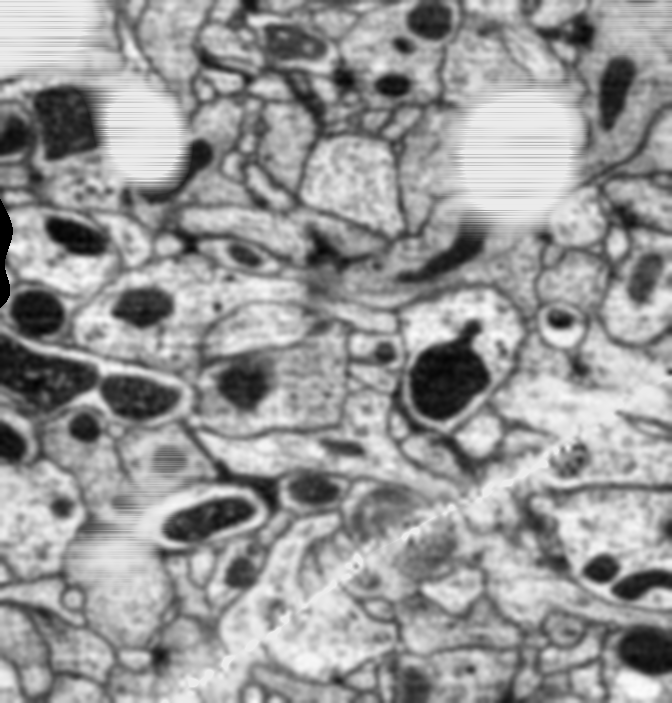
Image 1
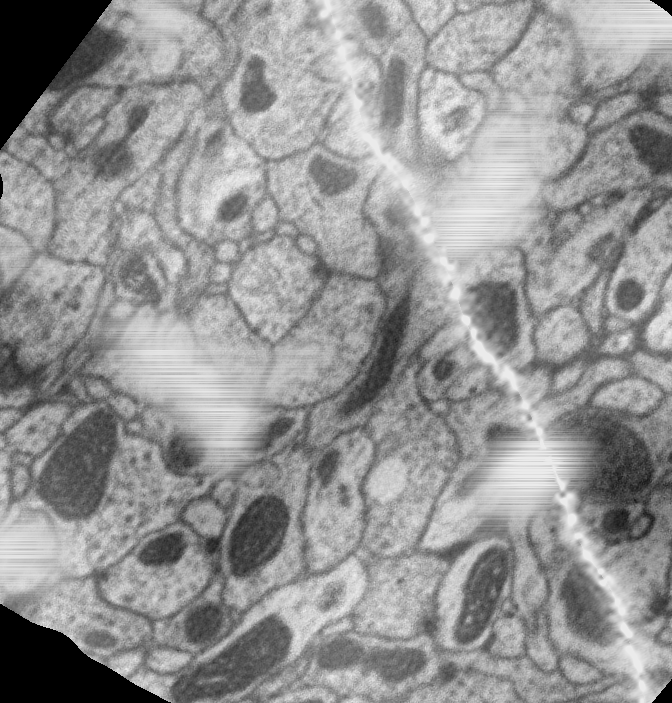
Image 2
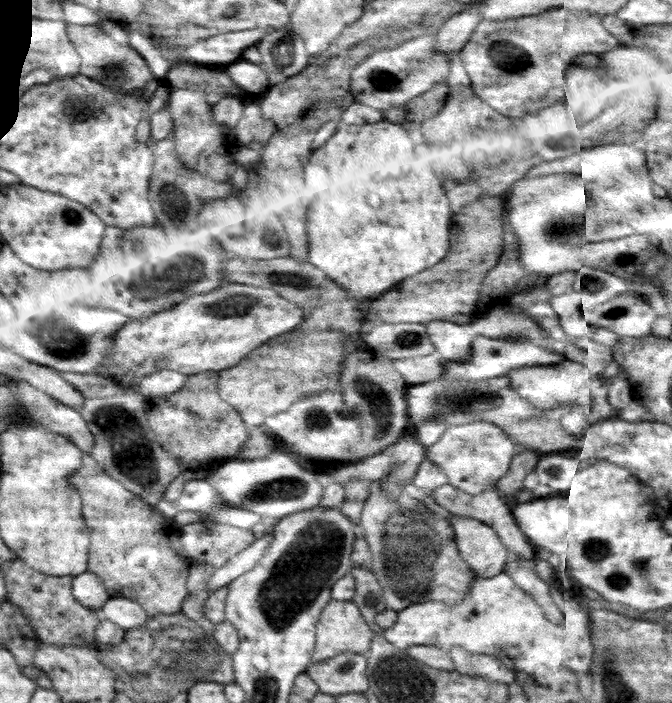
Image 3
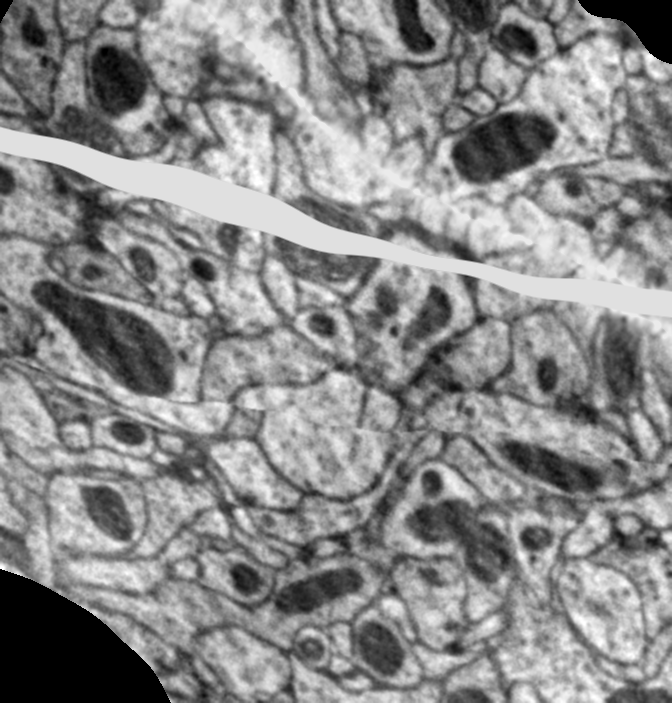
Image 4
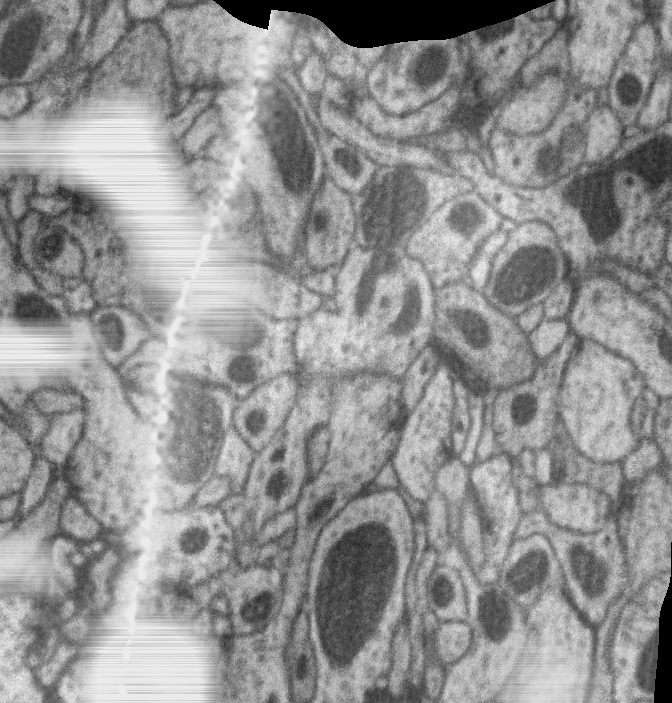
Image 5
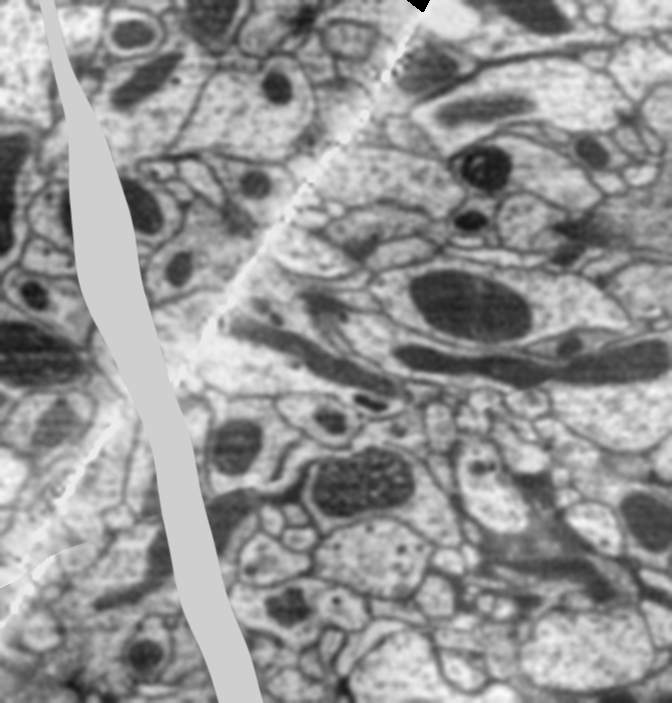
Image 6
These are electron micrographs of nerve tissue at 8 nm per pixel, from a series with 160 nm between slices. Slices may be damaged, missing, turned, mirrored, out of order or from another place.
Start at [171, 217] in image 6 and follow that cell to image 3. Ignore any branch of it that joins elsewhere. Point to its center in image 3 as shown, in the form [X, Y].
[187, 76]

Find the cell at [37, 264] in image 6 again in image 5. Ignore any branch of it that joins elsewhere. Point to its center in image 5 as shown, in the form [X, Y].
[479, 269]

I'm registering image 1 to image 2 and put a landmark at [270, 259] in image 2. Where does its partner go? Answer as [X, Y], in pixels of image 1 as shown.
[365, 146]

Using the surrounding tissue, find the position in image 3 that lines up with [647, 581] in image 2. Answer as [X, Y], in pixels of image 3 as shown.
[335, 651]

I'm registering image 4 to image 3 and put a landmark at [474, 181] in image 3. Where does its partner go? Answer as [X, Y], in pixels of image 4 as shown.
[226, 446]

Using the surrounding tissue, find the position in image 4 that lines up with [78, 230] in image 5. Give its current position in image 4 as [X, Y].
[573, 219]

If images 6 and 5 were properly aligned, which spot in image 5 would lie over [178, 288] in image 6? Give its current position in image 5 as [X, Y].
[430, 307]

